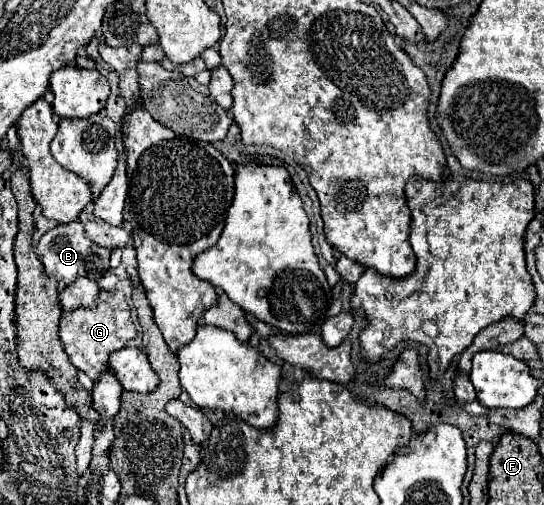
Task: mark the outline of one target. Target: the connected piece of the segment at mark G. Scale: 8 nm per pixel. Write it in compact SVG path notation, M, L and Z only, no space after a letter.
M99 290L97 302L91 308L77 308L71 312L63 312L59 322L59 338L69 354L69 360L75 368L85 372L93 382L99 380L99 376L109 370L109 354L123 348L129 340L137 336L135 324L131 320L131 310L125 300L125 294L115 290Z

